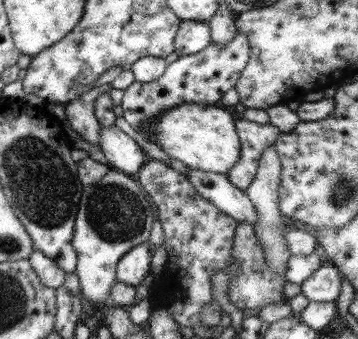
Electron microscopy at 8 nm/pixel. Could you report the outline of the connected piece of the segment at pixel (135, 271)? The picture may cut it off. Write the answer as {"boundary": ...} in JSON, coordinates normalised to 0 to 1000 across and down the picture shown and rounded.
{"boundary":[[[413,717],[366,729],[324,779],[324,829],[383,847],[416,805],[419,758]]]}

